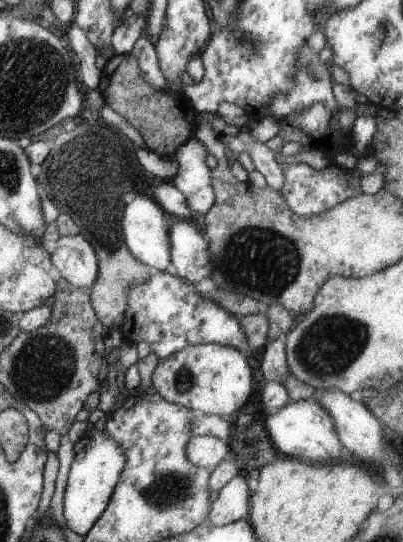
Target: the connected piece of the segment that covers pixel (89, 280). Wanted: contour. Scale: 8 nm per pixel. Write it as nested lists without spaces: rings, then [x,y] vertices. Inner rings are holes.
[[[82,235],[57,240],[57,250],[50,254],[63,279],[73,287],[92,287],[98,279],[98,254],[91,240]]]

